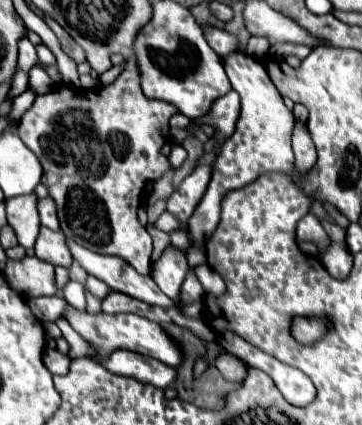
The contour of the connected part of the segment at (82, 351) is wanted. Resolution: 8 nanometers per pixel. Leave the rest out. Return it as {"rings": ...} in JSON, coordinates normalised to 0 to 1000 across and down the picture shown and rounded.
{"rings":[[[163,751],[157,755],[157,769],[169,774],[174,793],[185,798],[191,807],[191,840],[262,840],[268,831],[251,821],[251,812],[218,788],[202,779],[202,769],[180,755],[180,751]]]}

